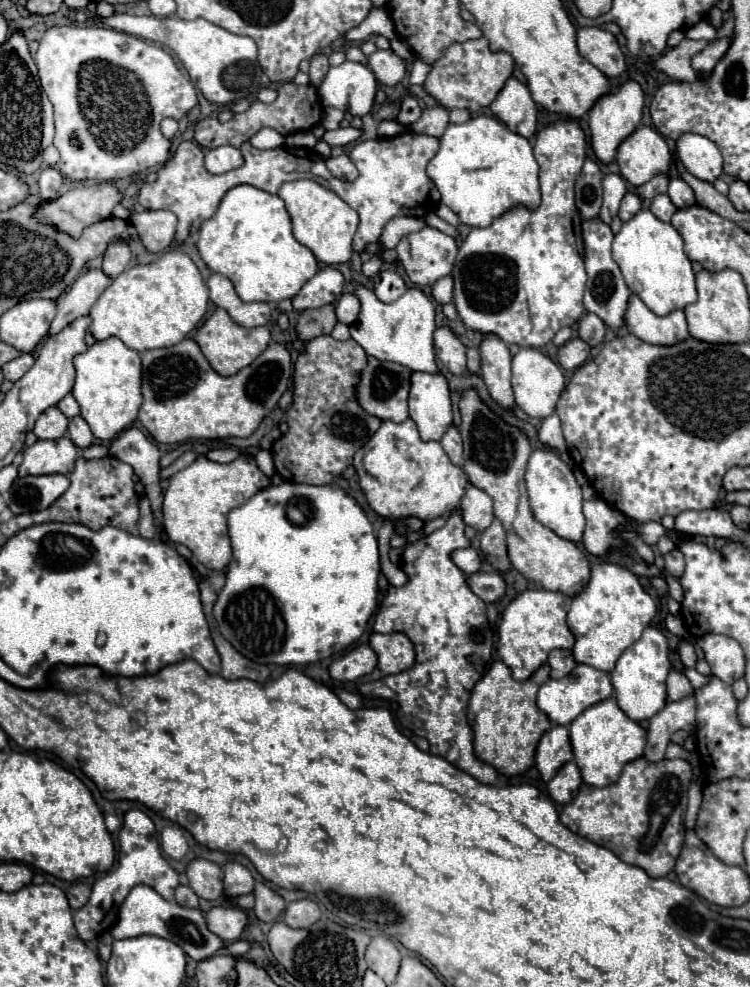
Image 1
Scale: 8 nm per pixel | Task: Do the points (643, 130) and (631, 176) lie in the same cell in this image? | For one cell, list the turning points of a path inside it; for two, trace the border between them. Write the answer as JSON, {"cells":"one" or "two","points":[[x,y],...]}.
{"cells":"one","points":[[644,172]]}

